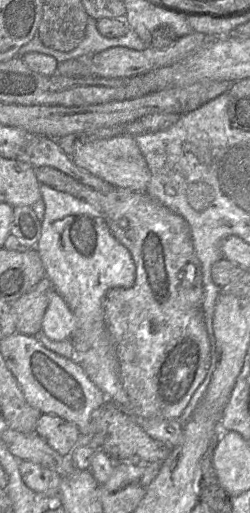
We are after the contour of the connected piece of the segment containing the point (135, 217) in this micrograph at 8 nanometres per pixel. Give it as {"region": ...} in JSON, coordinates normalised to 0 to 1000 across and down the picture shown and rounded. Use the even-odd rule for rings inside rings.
{"region":[[[208,326],[144,327],[144,345],[156,357],[360,398],[404,417],[452,462],[520,491],[536,509],[544,540],[532,558],[432,565],[408,589],[424,641],[452,667],[488,750],[512,772],[500,805],[576,815],[716,817],[812,745],[844,704],[840,665],[808,606],[808,522],[748,431],[584,374],[452,365],[440,374],[404,376]]]}

